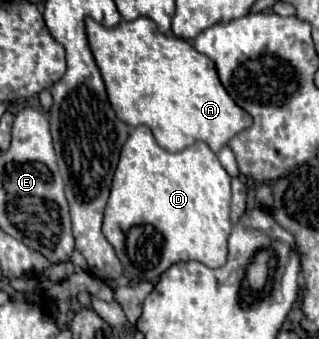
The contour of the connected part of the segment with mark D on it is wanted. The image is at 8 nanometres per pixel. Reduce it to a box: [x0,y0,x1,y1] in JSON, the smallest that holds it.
[103,125,231,283]

